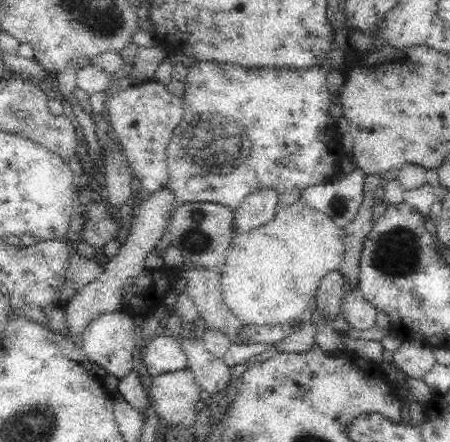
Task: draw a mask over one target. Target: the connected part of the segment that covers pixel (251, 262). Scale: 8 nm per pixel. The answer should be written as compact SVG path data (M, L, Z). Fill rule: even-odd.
M300 201L291 206L279 202L276 212L277 215L267 225L243 232L231 241L226 262L221 268L219 283L222 302L245 326L296 323L307 307L314 307L321 278L338 270L344 258L344 230L339 229L332 219L307 209Z

